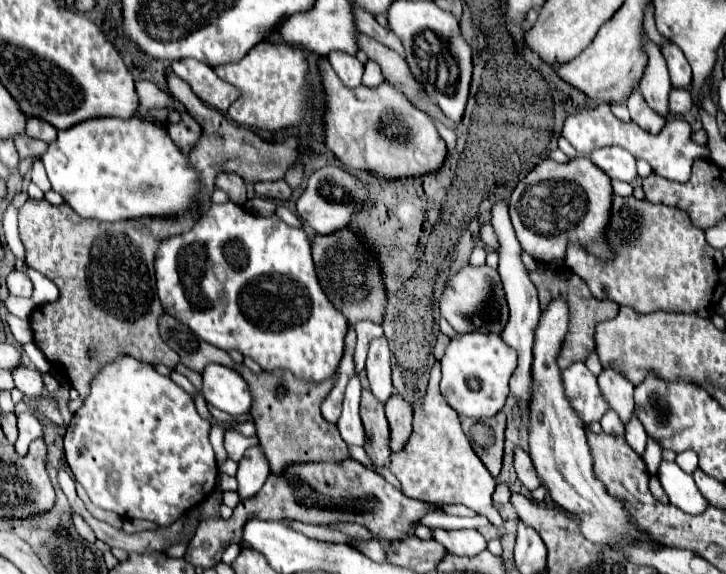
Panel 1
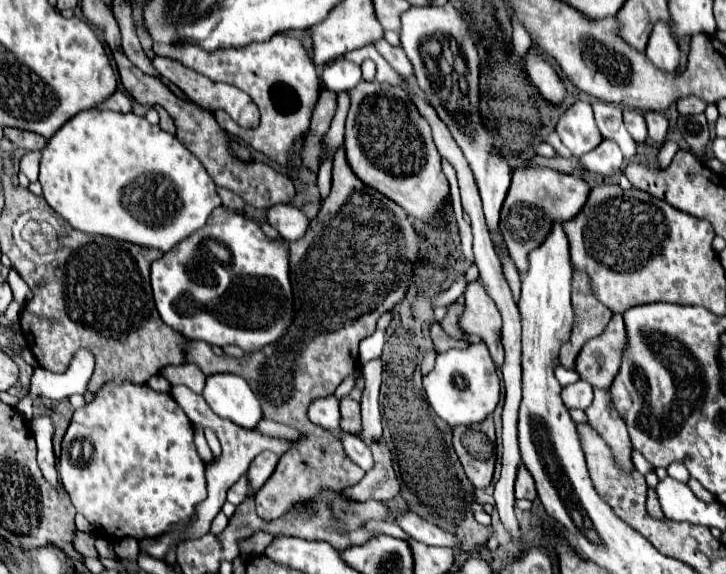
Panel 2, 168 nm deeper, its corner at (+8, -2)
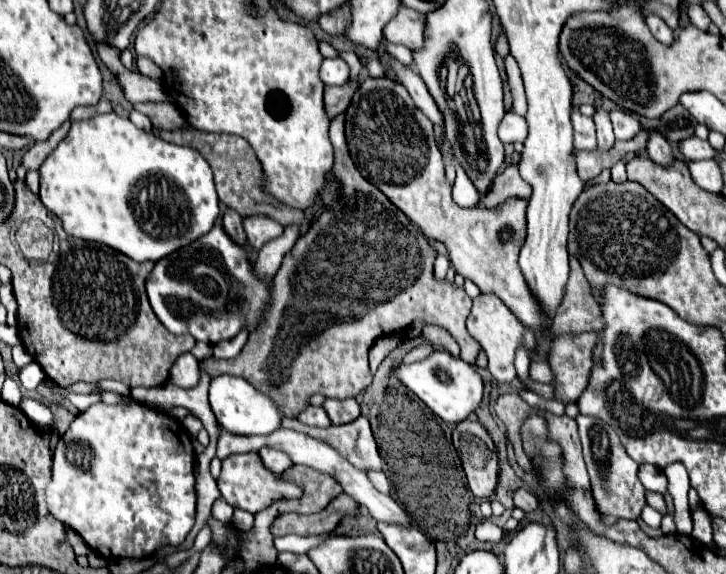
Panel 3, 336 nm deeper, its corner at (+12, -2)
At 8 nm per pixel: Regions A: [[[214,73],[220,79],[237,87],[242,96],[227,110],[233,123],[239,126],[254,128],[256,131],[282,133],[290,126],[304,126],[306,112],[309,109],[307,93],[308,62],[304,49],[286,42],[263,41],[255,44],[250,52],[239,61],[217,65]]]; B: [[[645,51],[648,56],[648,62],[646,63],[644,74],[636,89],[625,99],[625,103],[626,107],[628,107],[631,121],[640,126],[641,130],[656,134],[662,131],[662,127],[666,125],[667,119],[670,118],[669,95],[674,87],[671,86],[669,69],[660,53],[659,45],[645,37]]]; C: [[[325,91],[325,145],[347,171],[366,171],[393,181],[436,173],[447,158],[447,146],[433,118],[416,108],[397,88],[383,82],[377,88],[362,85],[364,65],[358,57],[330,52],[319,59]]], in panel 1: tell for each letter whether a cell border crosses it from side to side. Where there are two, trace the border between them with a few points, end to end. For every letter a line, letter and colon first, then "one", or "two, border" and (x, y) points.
A: one
B: two, border (636, 87), (644, 102), (653, 111), (666, 119)
C: two, border (327, 57), (328, 65), (342, 83), (352, 88), (361, 85)

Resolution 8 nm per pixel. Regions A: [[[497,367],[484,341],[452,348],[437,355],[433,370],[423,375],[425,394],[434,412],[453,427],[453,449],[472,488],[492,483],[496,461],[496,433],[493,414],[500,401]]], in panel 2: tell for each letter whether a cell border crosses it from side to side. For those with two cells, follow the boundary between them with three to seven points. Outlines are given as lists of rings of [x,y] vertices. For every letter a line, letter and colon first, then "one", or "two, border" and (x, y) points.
A: two, border (490, 415), (488, 414), (481, 421), (475, 423), (459, 424), (453, 427)

